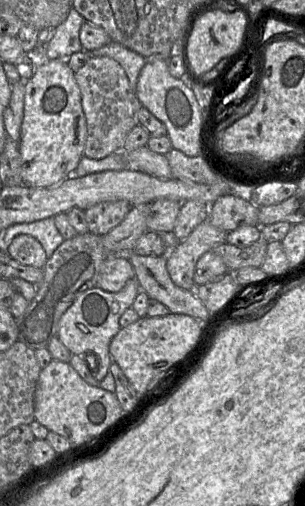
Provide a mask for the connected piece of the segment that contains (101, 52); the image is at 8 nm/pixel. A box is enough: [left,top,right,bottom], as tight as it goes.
[87,42,147,93]

